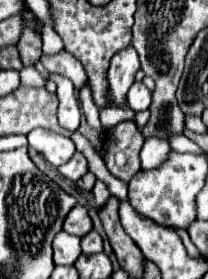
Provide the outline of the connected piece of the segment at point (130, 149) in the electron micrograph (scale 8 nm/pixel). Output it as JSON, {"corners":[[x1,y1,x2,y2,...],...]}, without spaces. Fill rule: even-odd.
{"corners":[[132,120,108,128,104,136,104,162,112,176,130,182,140,170,140,148,144,138]]}

